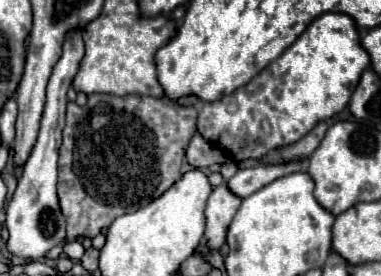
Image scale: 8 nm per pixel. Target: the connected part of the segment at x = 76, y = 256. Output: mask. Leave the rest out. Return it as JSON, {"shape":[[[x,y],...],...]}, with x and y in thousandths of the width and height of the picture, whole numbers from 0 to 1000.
{"shape":[[[199,870],[171,884],[165,895],[165,913],[173,928],[181,928],[186,942],[210,942],[223,917],[223,902],[215,880],[207,870]]]}

